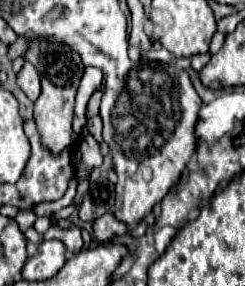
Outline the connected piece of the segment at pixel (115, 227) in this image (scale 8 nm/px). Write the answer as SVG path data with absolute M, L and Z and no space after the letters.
M106 212L102 218L94 220L94 238L98 242L110 242L116 236L126 234L128 226L124 222L120 222L112 212Z

